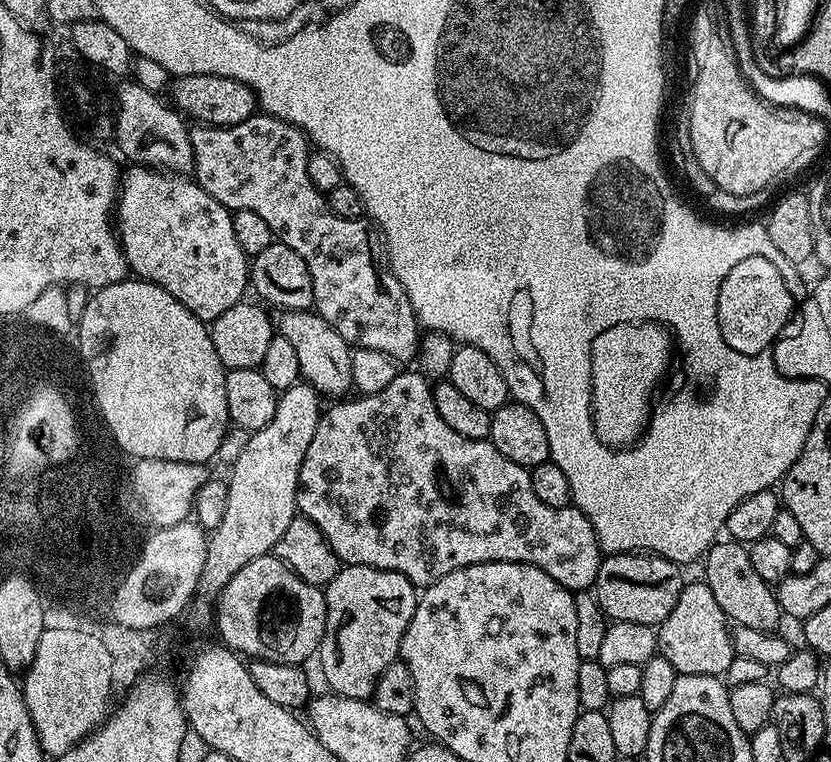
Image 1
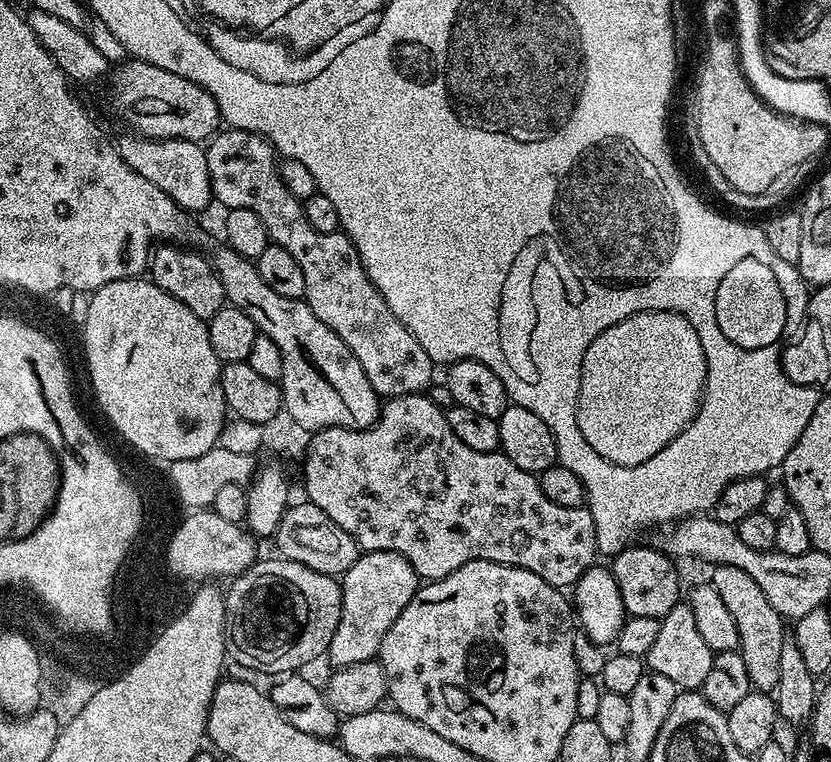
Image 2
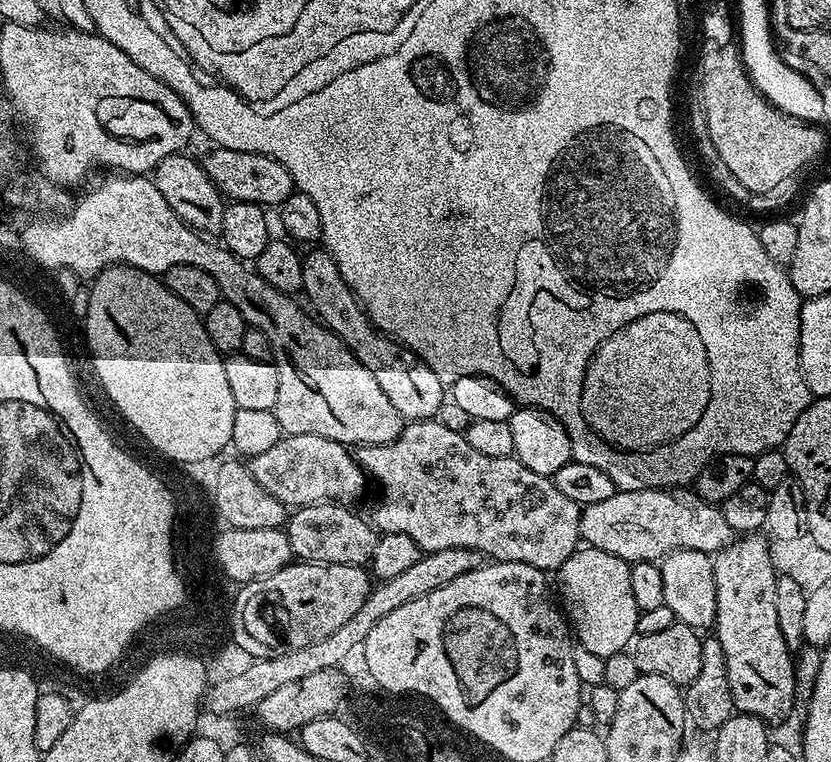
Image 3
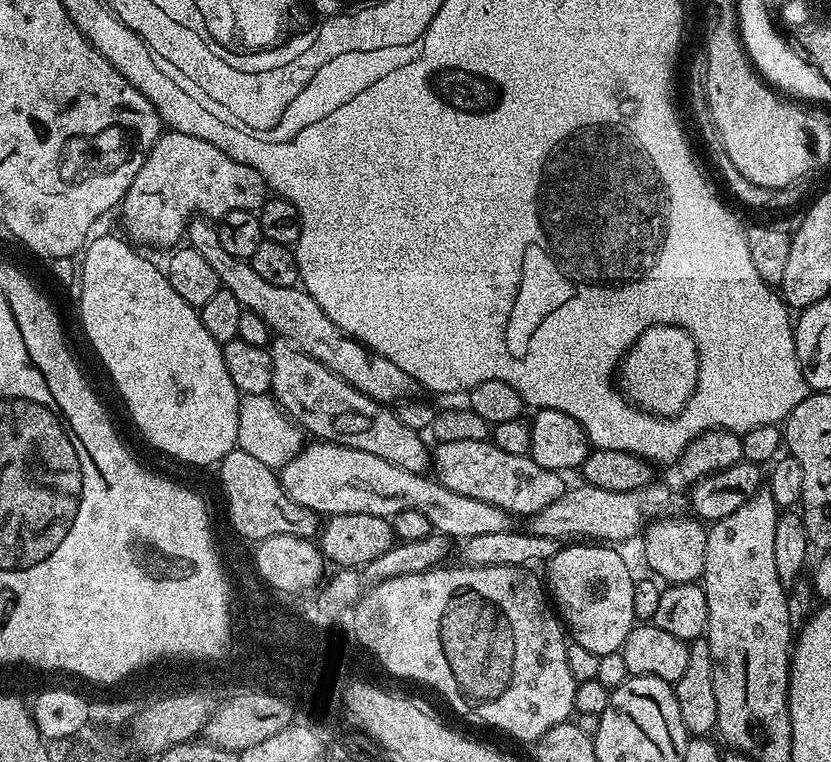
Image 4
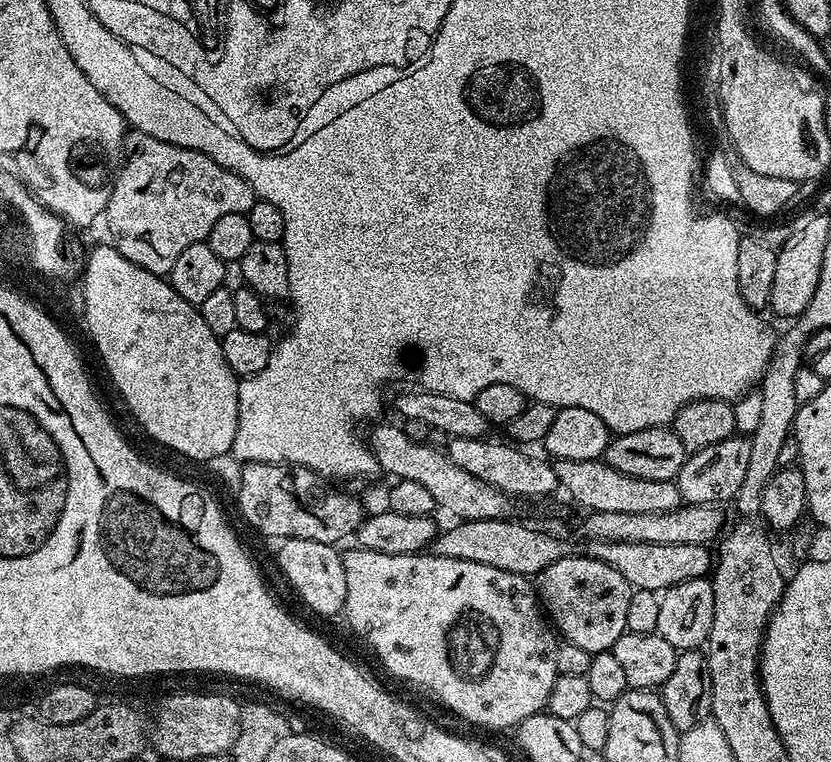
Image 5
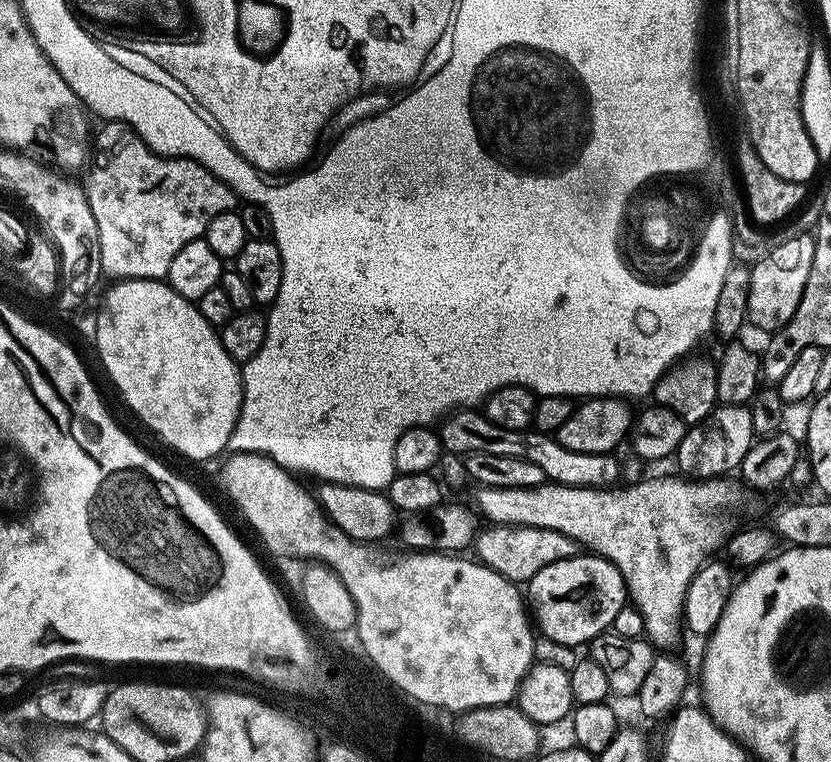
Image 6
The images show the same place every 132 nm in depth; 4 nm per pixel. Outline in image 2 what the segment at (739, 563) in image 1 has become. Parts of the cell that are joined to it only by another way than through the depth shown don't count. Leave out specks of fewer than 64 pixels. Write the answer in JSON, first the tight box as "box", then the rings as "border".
{"box":[710,566,786,693],"border":[[[719,566],[711,569],[710,582],[714,590],[718,590],[726,610],[734,617],[734,626],[738,626],[738,638],[740,639],[739,652],[742,654],[742,662],[746,664],[746,674],[750,674],[750,682],[753,689],[758,692],[771,693],[778,686],[778,658],[782,651],[782,642],[786,639],[785,621],[770,606],[766,594],[746,574],[746,570],[738,570],[734,566]]]}

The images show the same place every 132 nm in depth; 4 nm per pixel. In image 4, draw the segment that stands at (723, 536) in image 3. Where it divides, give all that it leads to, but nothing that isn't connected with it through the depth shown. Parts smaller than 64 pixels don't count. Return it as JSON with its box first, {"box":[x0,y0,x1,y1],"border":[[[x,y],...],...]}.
{"box":[530,482,686,542],"border":[[[653,482],[644,488],[629,492],[615,492],[602,490],[593,484],[577,483],[577,488],[569,487],[557,500],[552,502],[546,510],[531,517],[530,532],[538,536],[549,536],[561,542],[616,542],[612,540],[632,540],[640,531],[647,529],[652,521],[659,520],[665,514],[680,514],[685,511],[686,500],[679,496],[672,488],[664,484]]]}

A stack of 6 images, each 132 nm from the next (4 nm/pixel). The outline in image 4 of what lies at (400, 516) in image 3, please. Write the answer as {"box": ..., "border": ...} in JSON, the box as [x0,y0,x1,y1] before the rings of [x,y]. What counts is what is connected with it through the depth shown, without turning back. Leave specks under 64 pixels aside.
{"box":[435,439,566,518],"border":[[[487,439],[452,440],[437,443],[435,447],[435,479],[450,490],[454,490],[454,494],[466,494],[466,498],[478,498],[478,502],[490,502],[490,506],[498,506],[503,512],[509,513],[513,517],[525,516],[525,518],[531,518],[537,516],[566,491],[565,477],[561,473],[546,470],[546,466],[538,466],[538,462],[534,462],[531,455],[506,454],[506,450],[498,450],[498,446]]]}

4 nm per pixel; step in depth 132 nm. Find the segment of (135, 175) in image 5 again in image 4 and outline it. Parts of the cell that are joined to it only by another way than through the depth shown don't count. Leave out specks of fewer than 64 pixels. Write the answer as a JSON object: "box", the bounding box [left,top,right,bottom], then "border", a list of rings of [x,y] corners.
{"box":[118,130,269,249],"border":[[[164,130],[142,162],[142,170],[130,182],[130,190],[126,190],[118,212],[124,215],[123,231],[129,241],[171,249],[185,239],[188,222],[197,214],[219,218],[230,214],[230,210],[259,213],[269,195],[268,183],[254,166],[234,162],[230,154],[222,154],[218,146],[210,146],[202,138]]]}

